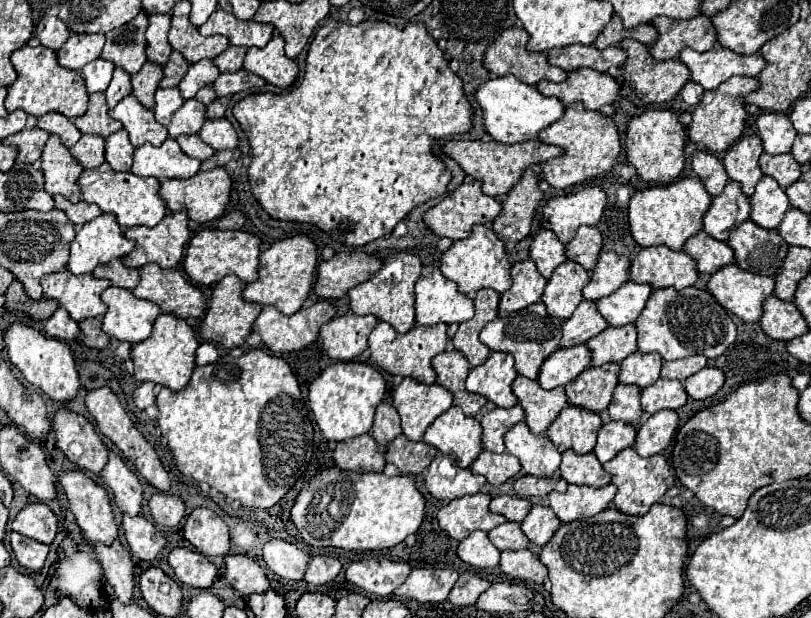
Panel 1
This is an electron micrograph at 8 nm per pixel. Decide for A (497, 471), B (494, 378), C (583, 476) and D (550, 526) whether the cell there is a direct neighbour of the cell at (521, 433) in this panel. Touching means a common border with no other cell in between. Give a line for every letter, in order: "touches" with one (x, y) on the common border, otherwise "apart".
A: touches (515, 457)
B: apart
C: touches (559, 464)
D: apart

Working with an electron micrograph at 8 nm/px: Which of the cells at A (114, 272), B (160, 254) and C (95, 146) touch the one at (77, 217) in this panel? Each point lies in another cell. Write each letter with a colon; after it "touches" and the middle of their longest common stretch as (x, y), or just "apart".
A: apart
B: apart
C: apart

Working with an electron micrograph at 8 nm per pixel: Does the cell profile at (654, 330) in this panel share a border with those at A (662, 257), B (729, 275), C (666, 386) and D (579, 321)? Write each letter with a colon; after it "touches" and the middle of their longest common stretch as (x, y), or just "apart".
A: touches (672, 288)
B: touches (718, 303)
C: apart
D: apart

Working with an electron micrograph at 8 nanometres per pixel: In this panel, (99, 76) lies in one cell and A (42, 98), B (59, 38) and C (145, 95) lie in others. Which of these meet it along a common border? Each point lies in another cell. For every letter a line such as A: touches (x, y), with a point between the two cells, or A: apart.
A: touches (83, 83)
B: apart
C: apart

